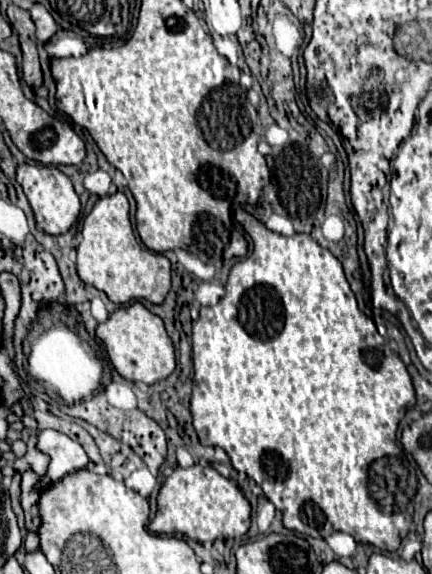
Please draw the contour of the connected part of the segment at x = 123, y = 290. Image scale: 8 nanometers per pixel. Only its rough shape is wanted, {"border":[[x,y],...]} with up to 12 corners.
{"border":[[123,192],[83,220],[77,274],[115,304],[163,304],[171,262],[139,246]]}

